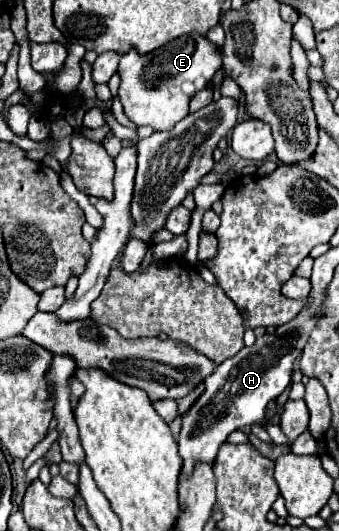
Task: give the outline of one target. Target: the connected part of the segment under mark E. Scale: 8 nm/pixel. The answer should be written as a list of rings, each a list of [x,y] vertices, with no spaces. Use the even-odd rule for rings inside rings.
[[[198,34],[180,36],[148,54],[140,54],[136,50],[126,52],[118,66],[122,80],[118,96],[126,116],[136,126],[150,126],[154,132],[172,130],[184,116],[190,114],[188,104],[192,96],[210,84],[220,64],[222,60],[218,48]]]

